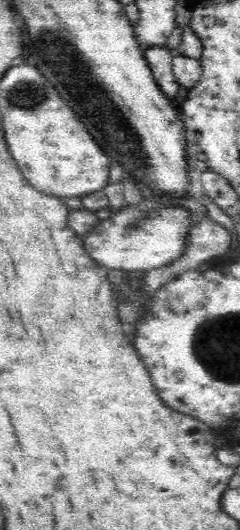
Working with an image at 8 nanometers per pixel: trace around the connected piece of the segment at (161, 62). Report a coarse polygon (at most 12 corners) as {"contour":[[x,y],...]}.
{"contour":[[167,46],[149,47],[145,60],[158,89],[175,101],[179,85]]}

